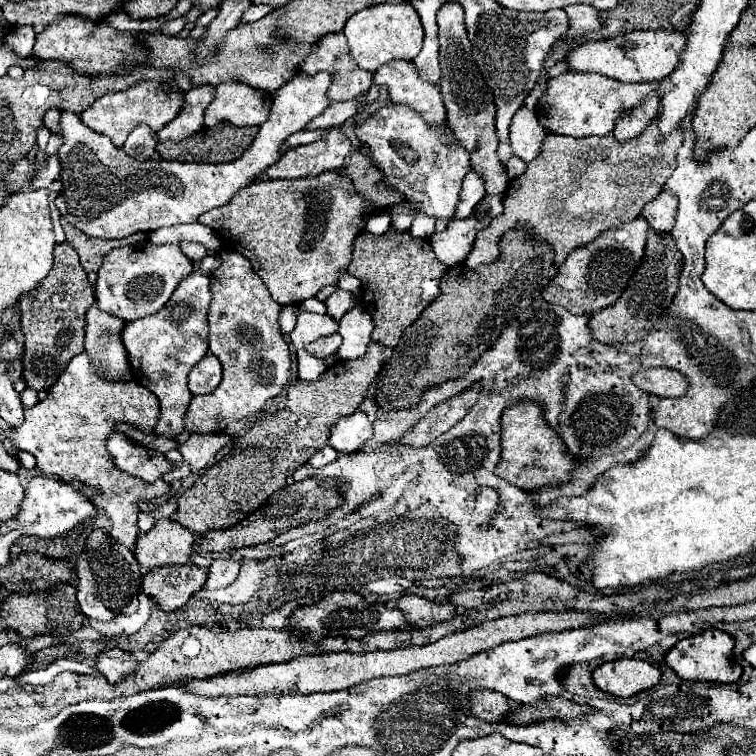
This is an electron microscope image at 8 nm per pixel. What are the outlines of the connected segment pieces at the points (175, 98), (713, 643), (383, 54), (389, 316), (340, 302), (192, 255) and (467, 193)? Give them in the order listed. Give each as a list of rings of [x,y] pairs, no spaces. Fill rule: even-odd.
[[[142,81],[134,87],[130,87],[128,91],[120,91],[120,93],[108,93],[104,97],[100,97],[90,109],[86,109],[86,113],[82,113],[82,123],[90,129],[94,129],[96,133],[102,133],[106,137],[112,139],[114,145],[122,147],[126,137],[130,135],[130,131],[138,125],[138,123],[146,123],[150,125],[154,131],[160,131],[166,123],[170,123],[178,111],[182,109],[184,103],[184,95],[172,87],[170,83],[156,83],[156,81]]]
[[[708,629],[700,635],[678,641],[666,653],[666,665],[686,681],[712,681],[712,683],[734,683],[742,675],[742,667],[734,661],[734,639],[718,629]]]
[[[382,3],[382,5],[366,7],[354,13],[346,21],[342,33],[348,39],[352,59],[358,63],[360,69],[366,69],[366,71],[376,71],[378,67],[396,59],[412,61],[420,53],[422,37],[424,37],[420,17],[410,3],[400,3],[400,5]]]
[[[392,227],[382,237],[374,237],[372,233],[358,235],[348,273],[362,281],[360,307],[366,309],[374,321],[372,339],[388,347],[397,345],[404,329],[440,295],[438,285],[446,269],[448,267],[436,259],[430,239],[418,239],[410,231],[396,231]]]
[[[334,291],[328,299],[326,299],[326,307],[328,307],[328,315],[334,317],[336,321],[350,309],[350,307],[356,307],[358,303],[354,301],[352,293],[346,293],[346,291]]]
[[[180,241],[178,247],[180,247],[182,253],[184,253],[188,259],[192,259],[194,263],[202,261],[202,259],[208,255],[208,249],[206,249],[204,245],[200,245],[200,243],[194,243],[194,241]]]
[[[474,169],[466,175],[466,181],[462,183],[462,197],[458,201],[458,213],[454,213],[452,219],[466,219],[474,205],[484,197],[486,187],[482,185],[482,177],[478,177],[478,173],[474,173]]]

